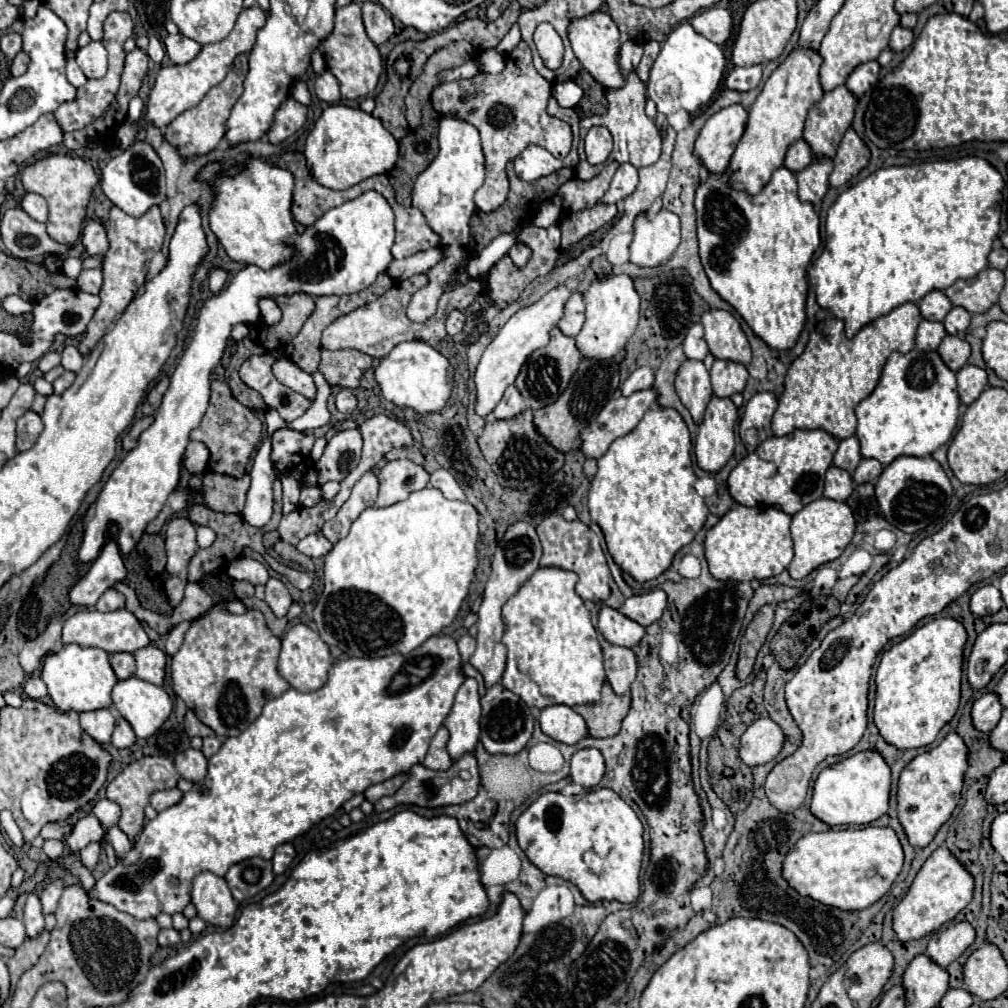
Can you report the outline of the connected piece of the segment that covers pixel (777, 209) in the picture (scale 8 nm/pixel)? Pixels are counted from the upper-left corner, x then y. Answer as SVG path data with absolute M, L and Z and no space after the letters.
M779 167L771 181L757 195L739 191L731 185L731 173L709 173L705 181L697 185L695 195L697 209L697 237L699 253L705 273L713 289L731 303L747 325L773 349L789 349L795 345L805 325L805 299L807 299L807 265L813 253L819 249L819 215L813 205L799 201L795 173L787 167Z

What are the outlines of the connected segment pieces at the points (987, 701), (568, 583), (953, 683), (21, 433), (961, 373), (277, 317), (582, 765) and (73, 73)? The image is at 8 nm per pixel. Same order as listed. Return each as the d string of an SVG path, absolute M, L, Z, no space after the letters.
M985 693L981 695L973 707L971 707L971 719L973 719L973 727L983 731L983 733L989 733L997 721L1001 719L1001 703L997 701L997 695L995 693Z
M539 567L503 605L503 645L507 647L507 667L501 677L505 689L517 693L529 707L549 707L549 705L579 705L579 703L597 703L601 695L601 685L605 681L603 655L599 647L597 631L591 623L589 609L583 605L583 599L575 593L577 575L559 567Z
M939 617L923 627L917 627L909 637L895 643L889 651L883 653L875 683L877 683L877 695L875 695L875 715L873 721L881 733L881 737L897 747L897 749L917 749L931 745L941 731L945 723L953 719L959 707L961 697L961 665L963 665L963 645L967 641L967 633L963 625L949 617Z
M27 411L25 415L21 415L17 419L17 449L19 451L27 451L35 445L37 437L43 431L43 423L41 417L35 411Z
M965 365L963 369L957 371L957 393L961 403L971 405L981 391L987 387L987 373L985 369L973 367L973 365Z
M273 299L261 301L261 315L263 315L265 325L277 325L281 321L281 309L277 307Z
M579 749L571 759L571 781L591 789L605 773L605 759L597 749Z
M69 59L69 61L67 61L67 79L69 79L69 83L75 85L75 87L85 85L85 81L87 81L85 73L79 69L79 65L75 63L75 59Z

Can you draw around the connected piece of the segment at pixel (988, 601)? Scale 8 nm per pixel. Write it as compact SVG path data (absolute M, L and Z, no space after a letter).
M985 585L981 589L977 589L973 595L971 595L971 601L969 601L969 609L973 615L977 617L985 617L985 615L993 615L1001 609L1003 601L1001 601L1001 593L997 587L993 585Z

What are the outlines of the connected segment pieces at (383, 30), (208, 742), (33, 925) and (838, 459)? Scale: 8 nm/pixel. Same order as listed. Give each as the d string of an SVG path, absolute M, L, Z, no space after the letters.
M363 3L363 23L375 45L383 45L393 35L391 15L379 3Z
M217 735L205 737L205 739L203 739L203 749L201 749L203 755L205 755L205 757L211 757L213 753L217 753L219 747L221 747L221 743L223 743L223 741L221 741Z
M29 893L27 895L27 901L25 901L25 909L23 911L25 911L23 925L27 929L27 937L35 937L45 927L43 911L41 911L41 901L39 901L39 897L35 893Z
M847 437L839 443L839 449L833 457L833 465L839 469L845 469L849 473L853 473L857 469L861 461L861 453L859 453L859 439L857 437Z

